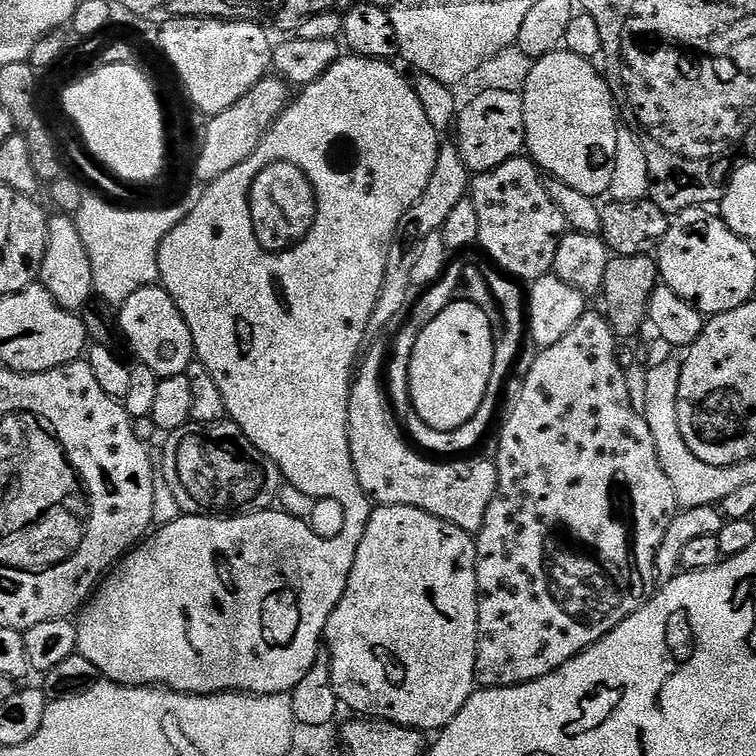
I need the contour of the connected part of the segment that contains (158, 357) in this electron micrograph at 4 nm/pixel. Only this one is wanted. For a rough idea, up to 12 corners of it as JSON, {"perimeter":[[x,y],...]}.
{"perimeter":[[164,287],[134,290],[119,331],[154,374],[194,364],[190,326]]}

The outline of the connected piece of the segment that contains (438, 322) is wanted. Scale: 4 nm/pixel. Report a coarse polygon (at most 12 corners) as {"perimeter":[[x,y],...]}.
{"perimeter":[[457,298],[411,341],[411,411],[452,432],[486,398],[498,337]]}

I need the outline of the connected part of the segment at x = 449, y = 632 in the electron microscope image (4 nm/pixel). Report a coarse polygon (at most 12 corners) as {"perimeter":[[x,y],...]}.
{"perimeter":[[373,507],[324,631],[341,705],[435,733],[476,683],[473,533]]}

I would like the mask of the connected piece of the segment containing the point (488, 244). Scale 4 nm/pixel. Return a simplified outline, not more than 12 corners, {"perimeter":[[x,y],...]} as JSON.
{"perimeter":[[535,160],[475,173],[479,247],[520,282],[570,227]]}

